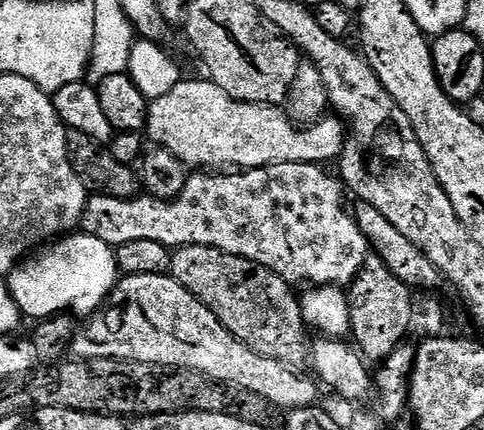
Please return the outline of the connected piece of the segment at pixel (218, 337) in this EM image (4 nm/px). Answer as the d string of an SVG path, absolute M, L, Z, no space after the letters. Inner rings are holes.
M160 274L123 275L115 284L114 291L110 293L106 303L79 327L72 351L79 360L108 358L109 360L152 363L169 370L187 368L190 371L198 371L210 379L239 385L245 390L262 396L267 405L275 404L278 408L290 408L289 410L314 408L317 405L318 388L320 389L319 381L313 375L305 376L304 373L297 372L299 369L295 365L260 354L249 348L242 340L235 338L222 325L220 318L216 318L216 314L207 304L190 293L170 274L164 276Z

